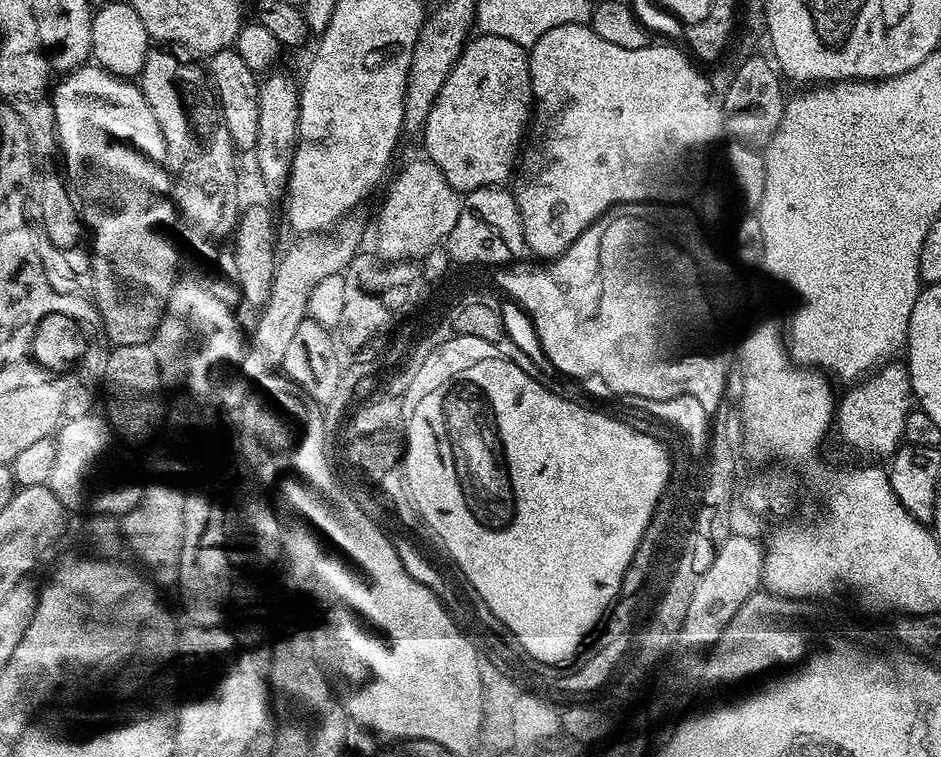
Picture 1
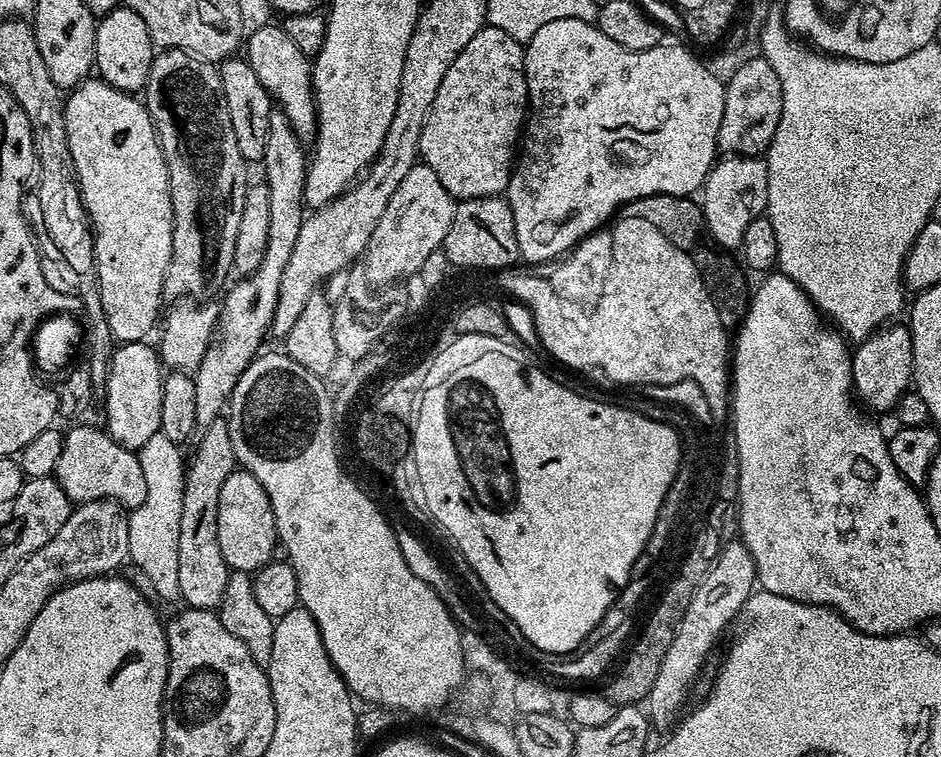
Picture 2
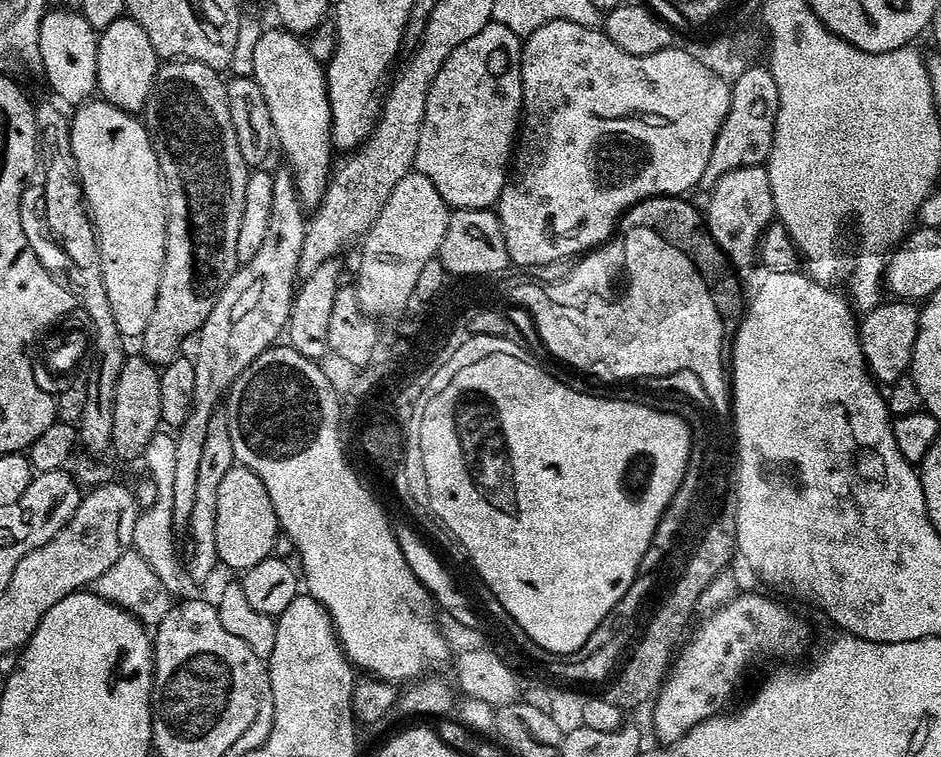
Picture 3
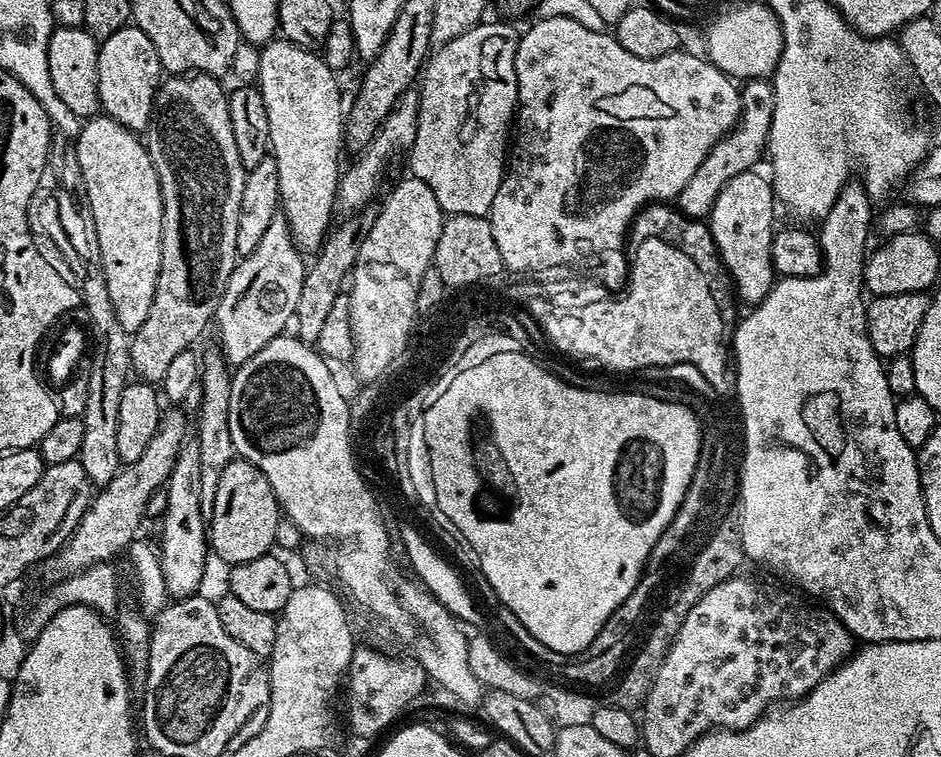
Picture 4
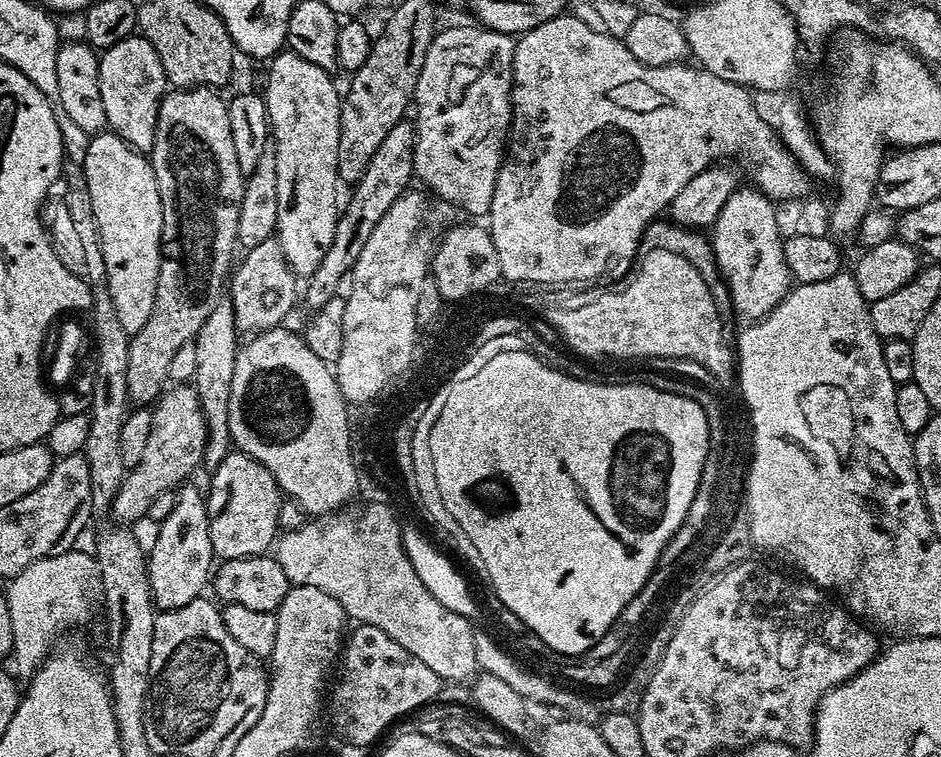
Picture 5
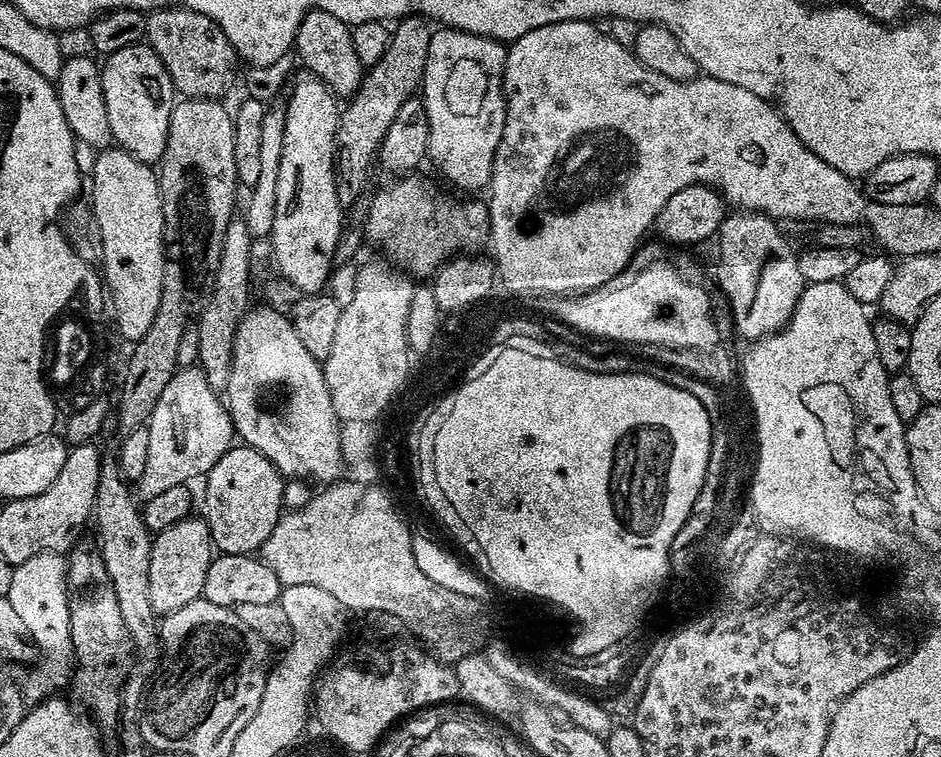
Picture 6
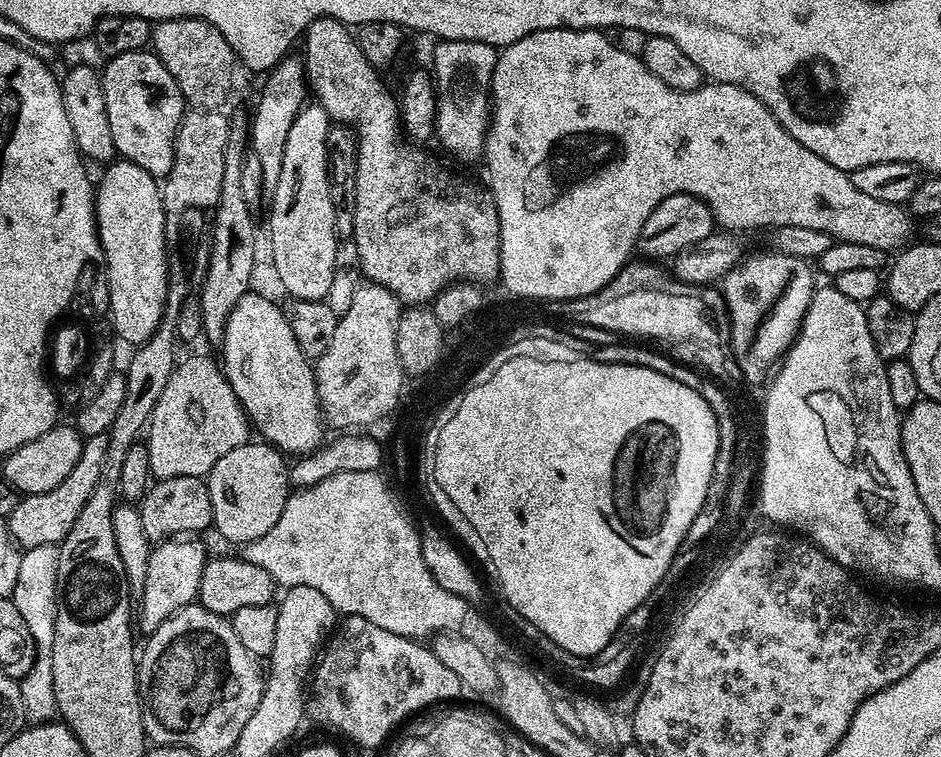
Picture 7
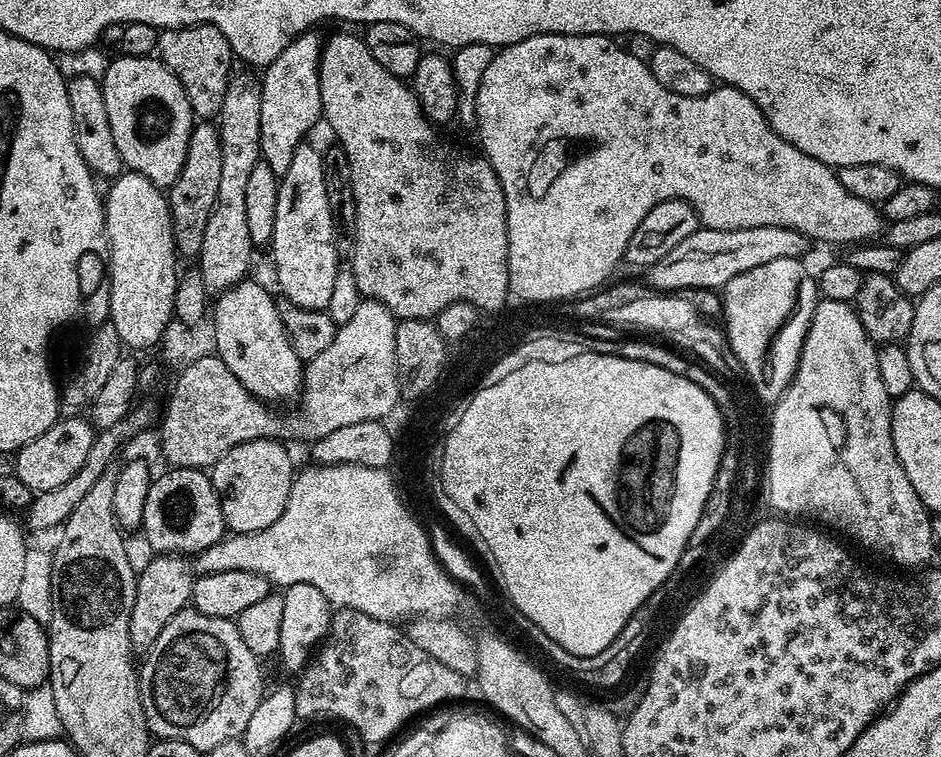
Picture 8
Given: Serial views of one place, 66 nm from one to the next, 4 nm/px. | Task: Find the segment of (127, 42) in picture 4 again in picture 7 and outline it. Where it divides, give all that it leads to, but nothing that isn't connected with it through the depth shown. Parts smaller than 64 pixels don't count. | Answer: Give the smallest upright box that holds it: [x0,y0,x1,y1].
[102,50,186,178]

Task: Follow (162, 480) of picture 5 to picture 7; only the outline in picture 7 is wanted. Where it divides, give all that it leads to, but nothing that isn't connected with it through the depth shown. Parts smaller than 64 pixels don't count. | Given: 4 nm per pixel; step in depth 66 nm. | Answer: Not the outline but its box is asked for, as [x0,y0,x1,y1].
[146,356,250,480]

